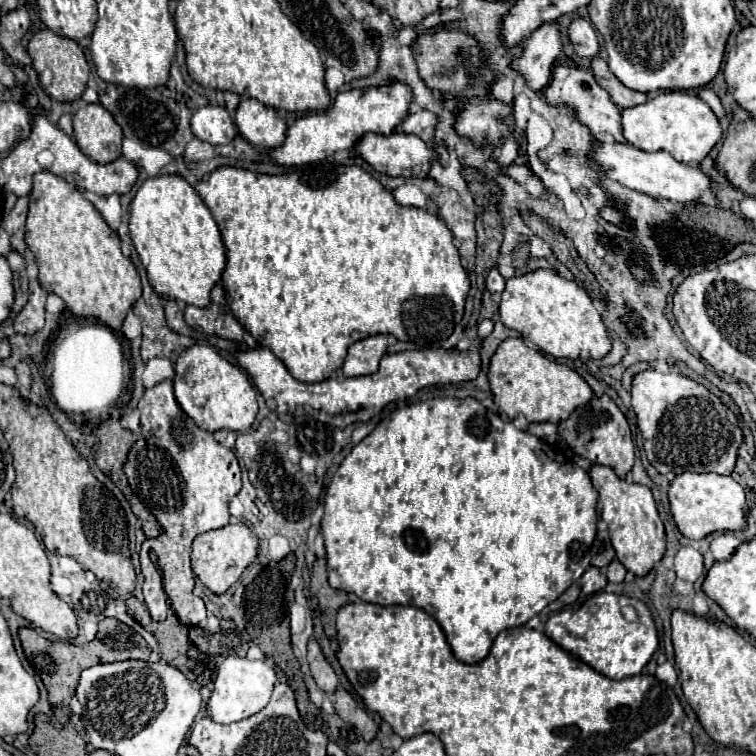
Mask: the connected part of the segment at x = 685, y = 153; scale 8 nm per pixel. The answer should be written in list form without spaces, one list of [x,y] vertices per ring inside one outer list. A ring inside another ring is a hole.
[[[668,91],[642,105],[624,109],[622,127],[630,145],[642,151],[668,151],[674,159],[686,165],[700,163],[722,139],[722,125],[714,111],[698,95],[686,91]]]

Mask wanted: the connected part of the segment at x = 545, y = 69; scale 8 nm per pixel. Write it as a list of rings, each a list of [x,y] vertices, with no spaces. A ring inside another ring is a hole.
[[[556,21],[542,23],[530,39],[524,41],[524,55],[514,61],[514,69],[518,69],[532,91],[540,93],[552,77],[552,69],[556,61],[564,57],[560,27]]]

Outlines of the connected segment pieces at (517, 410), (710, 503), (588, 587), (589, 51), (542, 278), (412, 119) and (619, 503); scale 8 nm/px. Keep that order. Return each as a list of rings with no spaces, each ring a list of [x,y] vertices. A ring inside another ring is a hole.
[[[522,339],[504,341],[496,355],[492,357],[492,365],[488,371],[490,389],[494,387],[494,403],[502,415],[508,419],[516,419],[516,415],[524,415],[530,423],[562,423],[570,411],[584,407],[592,399],[592,389],[588,383],[570,367],[556,363],[554,359],[542,355],[536,349],[524,345]]]
[[[682,473],[678,475],[668,489],[670,511],[676,527],[688,539],[704,539],[716,531],[744,531],[748,527],[746,521],[746,495],[742,485],[738,485],[732,477],[716,475],[716,473]]]
[[[590,567],[590,569],[582,575],[580,583],[582,583],[582,591],[584,591],[586,595],[592,595],[592,593],[602,591],[602,589],[606,587],[608,579],[606,579],[606,573],[604,573],[602,569],[598,569],[598,567]]]
[[[574,19],[568,33],[570,33],[570,43],[580,57],[594,59],[600,53],[600,43],[598,43],[596,31],[592,29],[592,25],[588,21]]]
[[[538,269],[506,281],[500,303],[500,319],[506,327],[516,329],[546,355],[556,359],[602,359],[612,349],[612,339],[606,331],[604,319],[594,307],[588,293],[574,281],[562,279],[552,269]]]
[[[416,109],[402,121],[402,131],[412,133],[412,135],[420,137],[424,143],[428,143],[432,139],[434,125],[436,125],[436,115],[434,113]]]
[[[592,465],[592,469],[588,471],[588,477],[594,489],[600,493],[602,519],[608,523],[610,541],[616,549],[618,561],[636,575],[648,573],[654,567],[654,563],[662,559],[664,549],[666,549],[664,525],[660,521],[652,491],[644,485],[626,483],[618,479],[618,475],[606,465]]]

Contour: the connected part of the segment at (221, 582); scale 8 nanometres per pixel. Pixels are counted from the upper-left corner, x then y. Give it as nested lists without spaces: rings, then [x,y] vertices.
[[[234,523],[216,531],[202,533],[194,539],[192,545],[192,569],[196,577],[204,583],[204,587],[208,587],[216,595],[226,593],[232,587],[232,583],[236,583],[238,577],[246,571],[246,567],[254,563],[256,557],[258,557],[258,537],[244,523]]]

